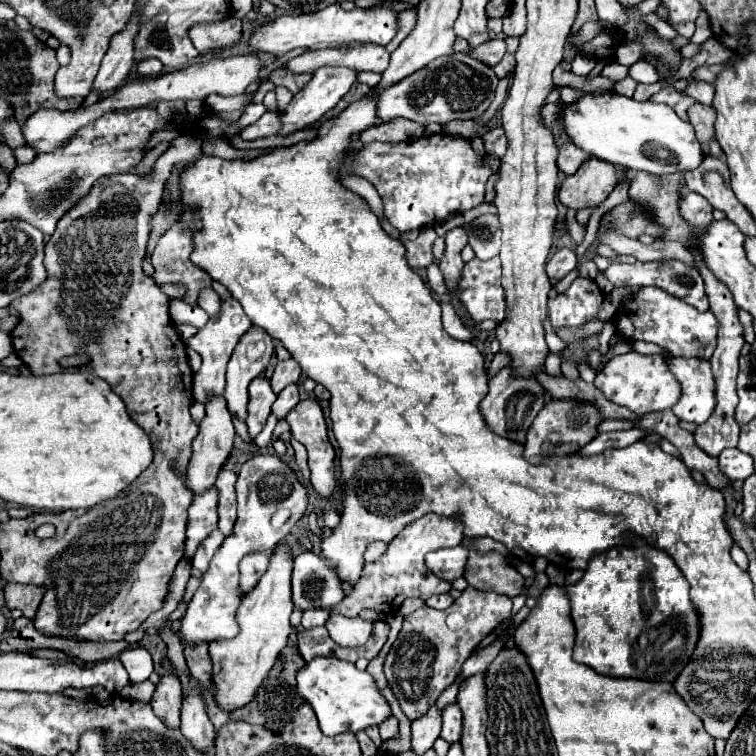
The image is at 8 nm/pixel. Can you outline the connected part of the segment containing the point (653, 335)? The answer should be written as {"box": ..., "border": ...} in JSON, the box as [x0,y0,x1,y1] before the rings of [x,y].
{"box":[613,286,719,360],"border":[[[655,286],[641,288],[633,296],[633,300],[621,308],[619,318],[615,316],[613,324],[617,328],[617,334],[621,334],[627,340],[653,342],[657,346],[671,350],[673,356],[701,358],[701,360],[711,358],[711,354],[715,350],[715,342],[717,342],[717,328],[719,328],[719,322],[715,320],[715,316],[711,312],[699,312],[693,306],[689,306],[687,302],[683,302]]]}

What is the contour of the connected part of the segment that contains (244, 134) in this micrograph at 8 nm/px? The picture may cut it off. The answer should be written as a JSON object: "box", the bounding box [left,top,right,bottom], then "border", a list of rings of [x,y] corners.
{"box":[241,112,281,140],"border":[[[265,112],[255,124],[247,126],[241,130],[241,138],[243,140],[255,140],[255,138],[261,138],[261,136],[271,136],[271,134],[277,134],[281,128],[281,122],[279,122],[279,112]]]}

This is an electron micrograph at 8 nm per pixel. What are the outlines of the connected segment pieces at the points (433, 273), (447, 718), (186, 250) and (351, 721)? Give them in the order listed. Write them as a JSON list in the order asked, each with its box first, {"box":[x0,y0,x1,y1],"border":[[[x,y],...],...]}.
[{"box":[427,264,447,296],"border":[[[429,264],[427,266],[427,282],[429,282],[429,287],[435,294],[443,296],[447,292],[447,287],[445,285],[444,277],[437,264]]]},{"box":[441,704,463,742],"border":[[[451,704],[443,710],[443,730],[441,730],[441,738],[451,742],[459,742],[463,732],[463,714],[459,710],[457,704]]]},{"box":[151,210,211,306],"border":[[[185,210],[181,220],[175,222],[157,242],[157,248],[151,256],[151,262],[153,262],[153,268],[155,268],[155,282],[161,286],[161,284],[179,284],[179,286],[185,286],[187,288],[187,296],[183,298],[187,304],[191,306],[197,306],[197,294],[199,290],[203,288],[209,288],[211,286],[211,276],[201,270],[199,266],[195,266],[191,262],[191,250],[193,250],[193,242],[191,242],[191,234],[195,234],[195,230],[199,230],[199,218],[195,218],[193,212]]]},{"box":[297,658,391,736],"border":[[[313,658],[297,674],[297,692],[313,706],[319,728],[325,736],[337,736],[343,732],[361,732],[367,726],[379,726],[391,716],[391,706],[377,690],[369,672],[361,672],[355,664],[339,658]]]}]

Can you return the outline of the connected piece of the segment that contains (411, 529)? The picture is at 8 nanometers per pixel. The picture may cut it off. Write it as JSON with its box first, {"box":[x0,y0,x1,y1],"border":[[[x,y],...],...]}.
{"box":[331,514,463,616],"border":[[[425,514],[423,518],[411,522],[403,532],[387,546],[385,554],[375,560],[367,562],[361,578],[353,584],[351,594],[339,602],[339,606],[331,606],[331,614],[345,614],[345,616],[357,616],[365,608],[381,608],[385,604],[393,604],[397,598],[423,598],[427,600],[433,594],[445,594],[451,590],[451,584],[445,580],[439,580],[431,570],[425,566],[425,554],[437,548],[447,548],[447,546],[457,546],[463,540],[463,526],[459,520],[443,518],[437,514]]]}

